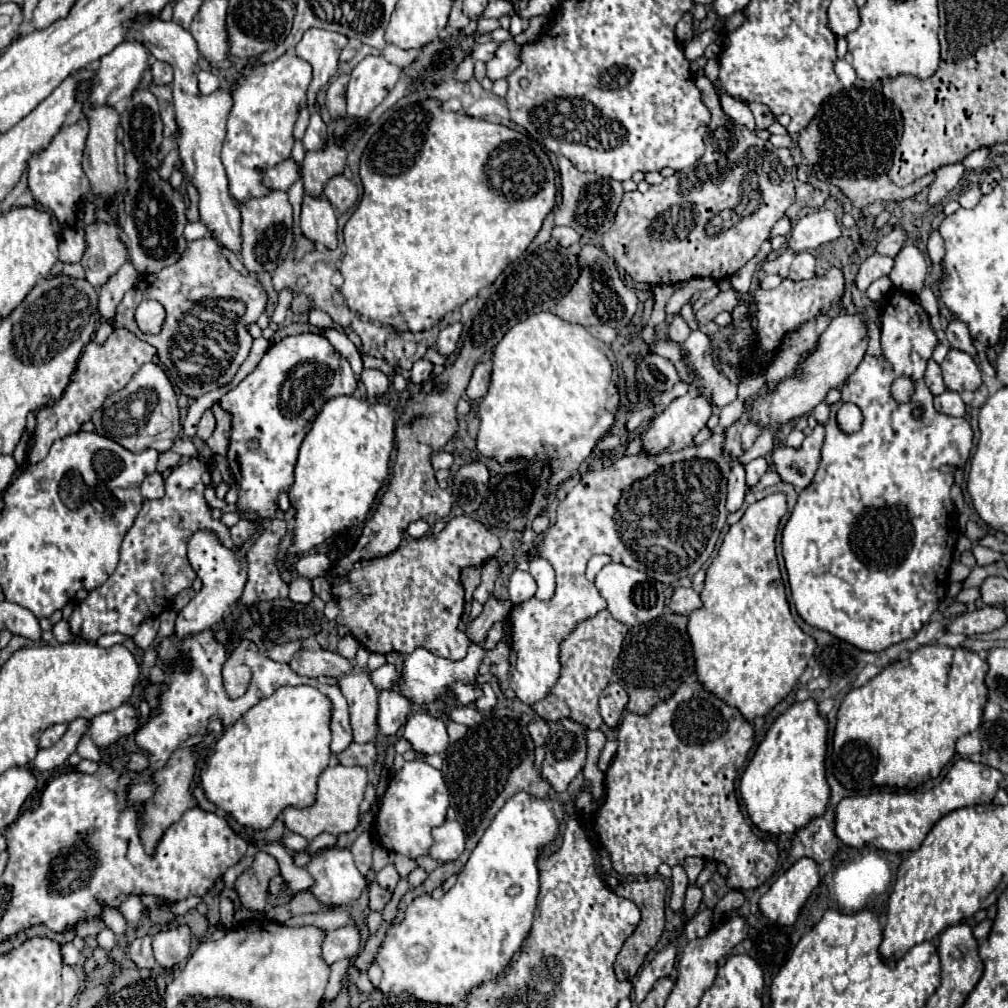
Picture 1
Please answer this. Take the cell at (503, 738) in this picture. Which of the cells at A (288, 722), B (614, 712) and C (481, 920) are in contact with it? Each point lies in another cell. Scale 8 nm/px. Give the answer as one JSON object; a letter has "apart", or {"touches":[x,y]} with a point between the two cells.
{"A":"apart","B":"apart","C":{"touches":[504,805]}}

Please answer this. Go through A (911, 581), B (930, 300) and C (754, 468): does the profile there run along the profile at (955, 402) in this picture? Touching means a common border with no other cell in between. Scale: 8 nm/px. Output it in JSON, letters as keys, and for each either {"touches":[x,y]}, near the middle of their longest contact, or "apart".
{"A":{"touches":[945,414]},"B":"apart","C":"apart"}

